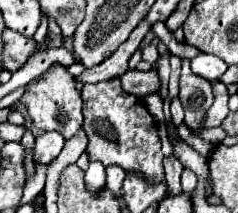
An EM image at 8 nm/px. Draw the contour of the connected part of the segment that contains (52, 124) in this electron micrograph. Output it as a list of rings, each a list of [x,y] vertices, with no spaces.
[[[52,64],[42,76],[28,82],[20,102],[26,106],[32,124],[40,130],[56,130],[68,140],[82,128],[82,98],[76,90],[74,76],[62,64]]]

